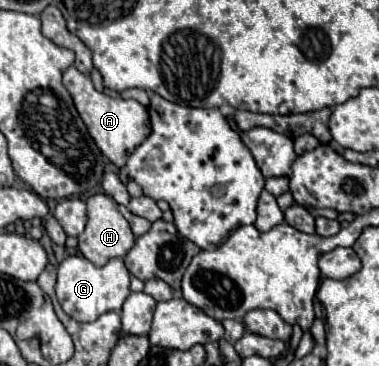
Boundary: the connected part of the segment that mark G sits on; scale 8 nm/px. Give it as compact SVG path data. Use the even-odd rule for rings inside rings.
M68 256L58 264L58 280L56 280L56 296L62 310L78 320L78 322L94 322L104 312L120 312L122 302L130 294L130 272L126 270L120 258L110 260L102 268L94 266L84 256Z

